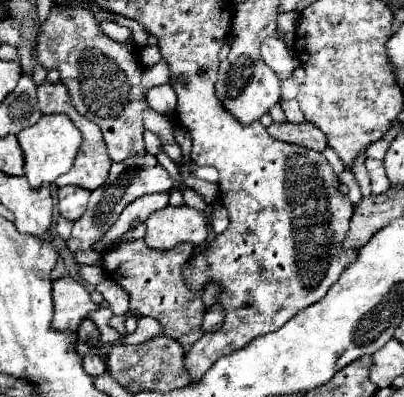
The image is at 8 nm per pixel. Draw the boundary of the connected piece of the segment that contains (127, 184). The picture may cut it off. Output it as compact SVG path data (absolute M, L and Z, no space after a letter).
M138 155L138 157L126 159L124 163L114 163L110 167L108 181L102 187L98 187L96 191L92 191L86 213L78 221L74 221L72 237L66 243L68 249L72 253L92 251L94 241L98 241L98 237L102 237L102 233L106 233L106 229L110 229L110 225L114 225L114 221L118 221L118 217L126 205L130 205L134 199L138 199L142 195L164 193L164 191L168 193L168 189L172 189L172 179L166 173L166 169L156 161L154 155Z

